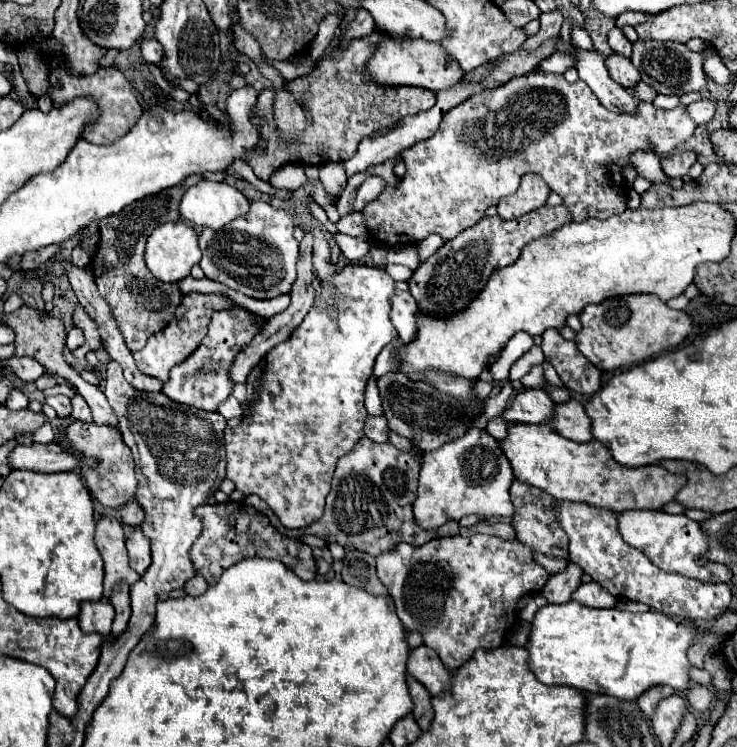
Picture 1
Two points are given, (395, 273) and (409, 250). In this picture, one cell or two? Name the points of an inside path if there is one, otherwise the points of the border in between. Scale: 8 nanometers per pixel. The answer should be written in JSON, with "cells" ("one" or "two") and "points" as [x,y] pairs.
{"cells":"two","points":[[387,264],[400,264],[406,266],[409,270],[412,270],[413,272]]}

